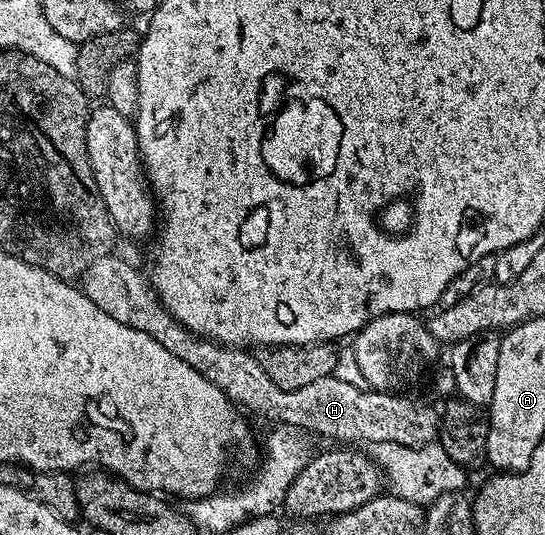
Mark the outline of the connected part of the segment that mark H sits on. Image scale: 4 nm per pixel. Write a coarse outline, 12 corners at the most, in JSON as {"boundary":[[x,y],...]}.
{"boundary":[[117,256],[81,276],[233,403],[345,445],[436,442],[440,412],[321,377],[281,389],[263,362],[181,326]]}

